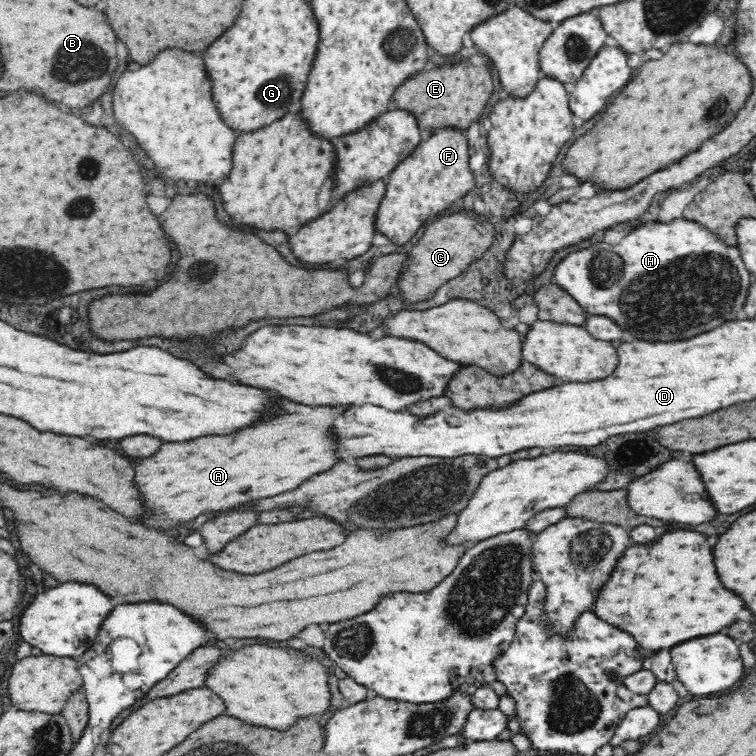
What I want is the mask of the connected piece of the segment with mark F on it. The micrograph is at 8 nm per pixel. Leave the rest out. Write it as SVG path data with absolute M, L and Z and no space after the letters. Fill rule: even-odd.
M445 125L434 129L430 138L420 141L386 178L385 195L375 221L376 229L392 243L406 244L428 216L443 212L475 186L475 172L469 163L472 149L464 134L464 129L457 126Z

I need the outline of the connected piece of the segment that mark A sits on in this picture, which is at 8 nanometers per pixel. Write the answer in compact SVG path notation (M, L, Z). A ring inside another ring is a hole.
M288 402L288 416L264 422L250 432L204 440L192 444L162 444L160 452L140 460L134 468L134 486L142 500L140 524L160 530L178 530L198 516L220 512L256 498L270 498L296 490L310 476L332 468L334 452L326 426L336 410L326 406L294 406Z

